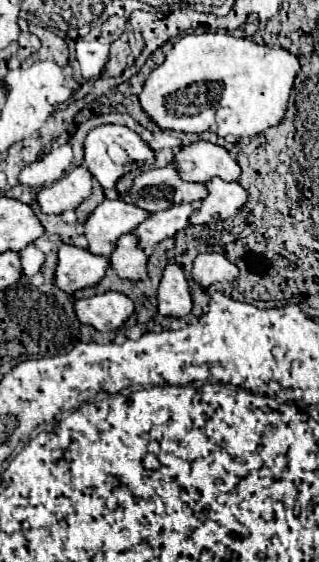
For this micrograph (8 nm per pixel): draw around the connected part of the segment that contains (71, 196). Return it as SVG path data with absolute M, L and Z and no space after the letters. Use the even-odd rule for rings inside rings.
M79 165L63 179L37 193L37 203L43 213L65 213L75 211L89 195L93 187L93 175L87 167Z

